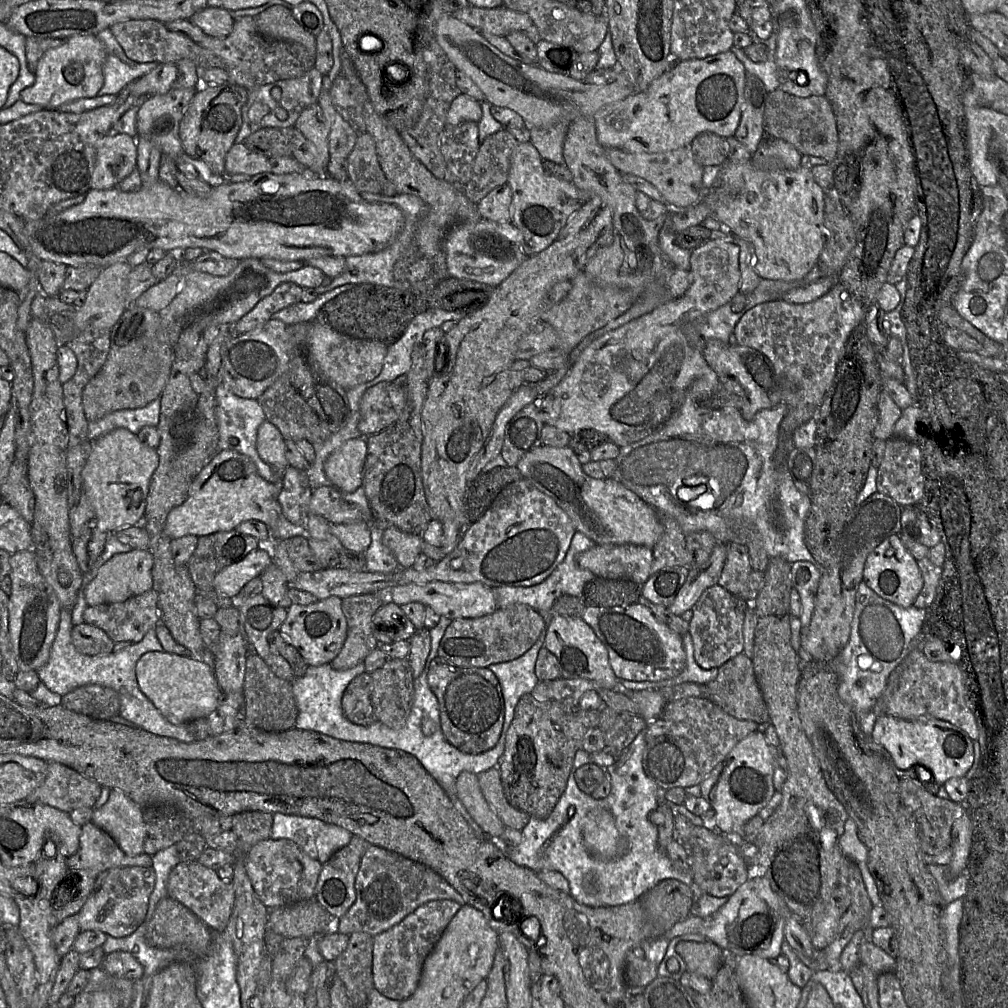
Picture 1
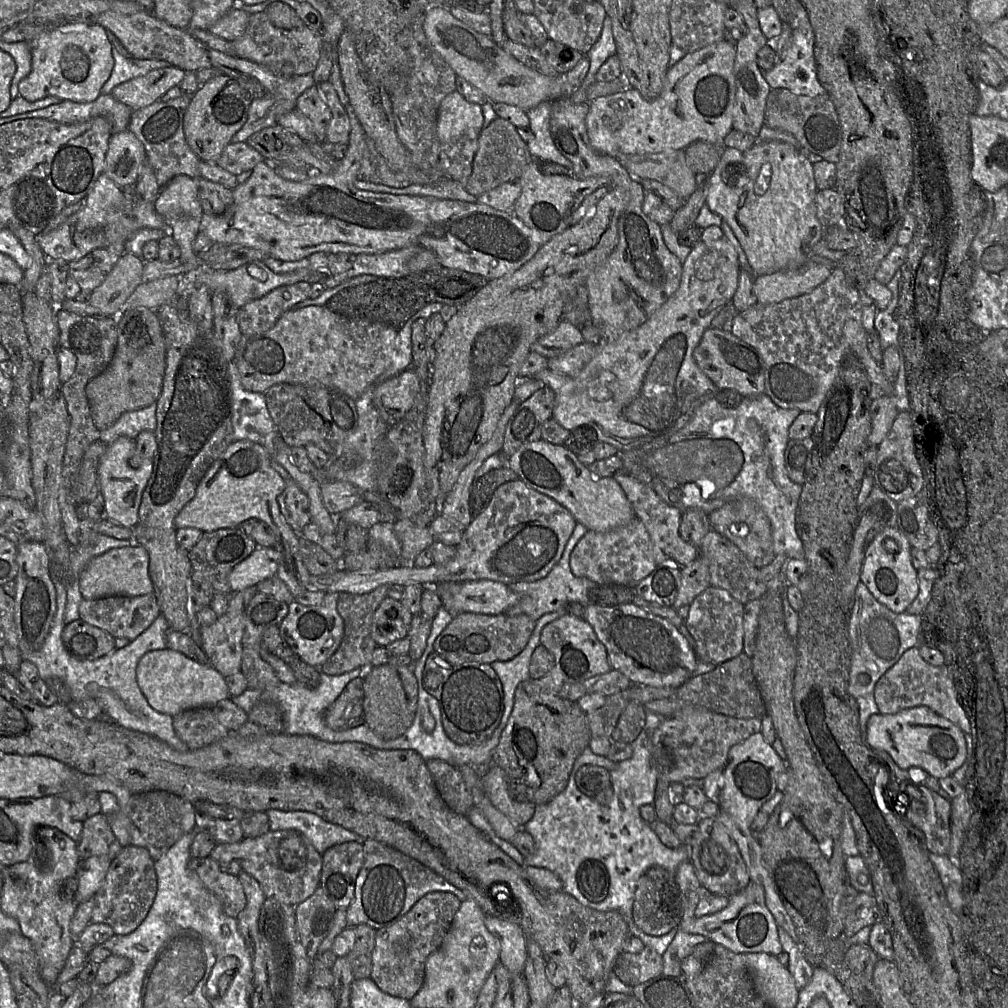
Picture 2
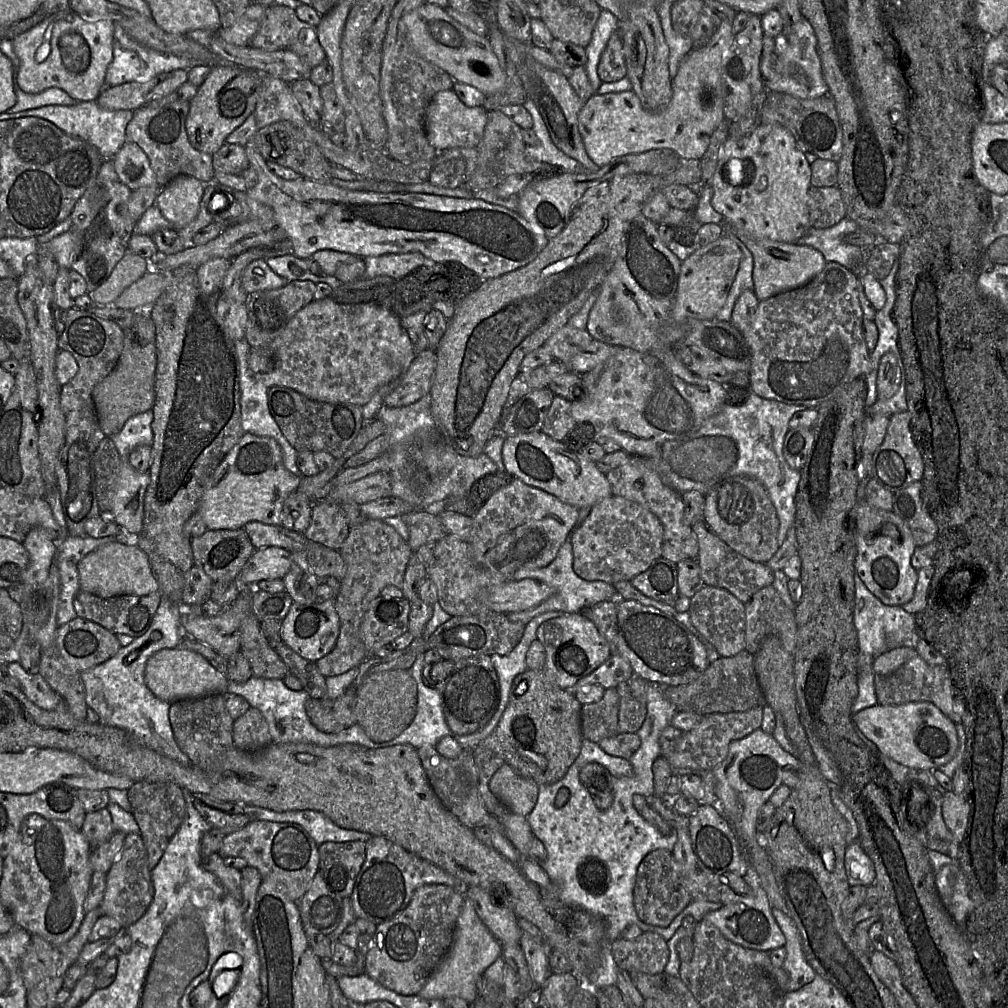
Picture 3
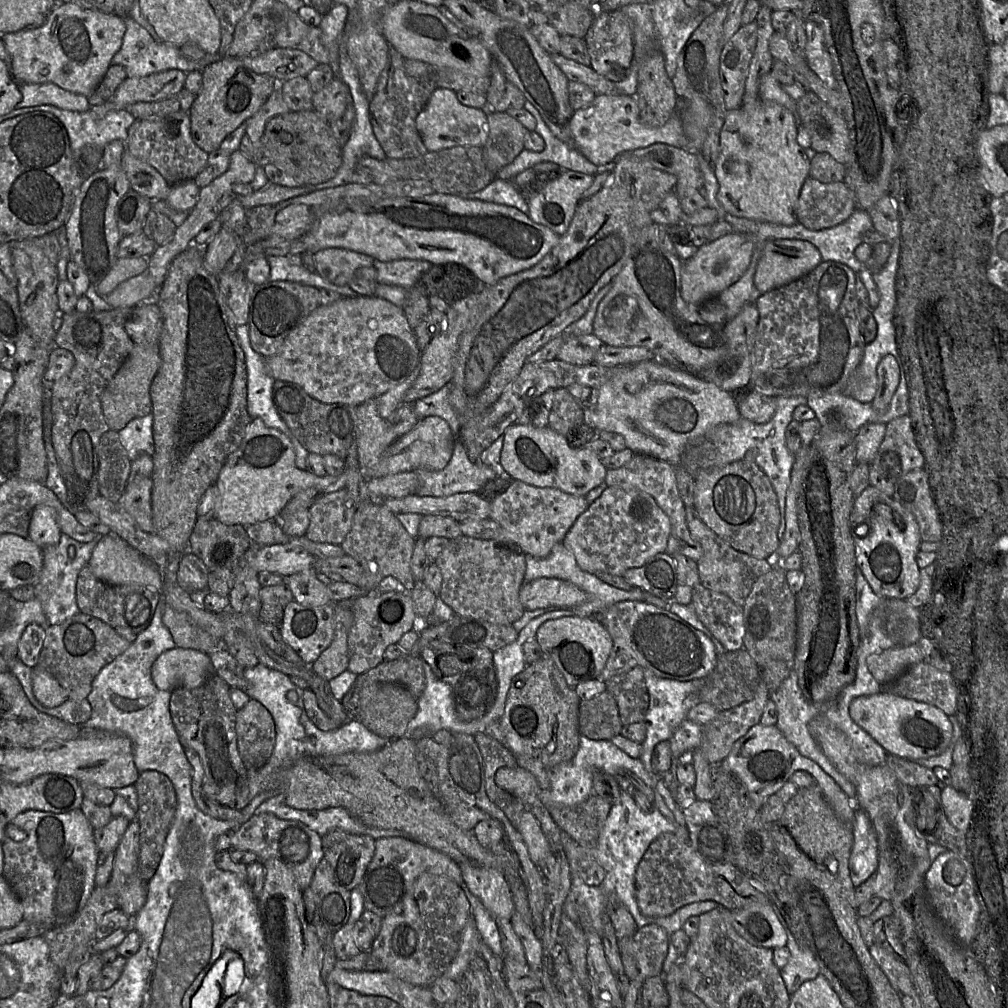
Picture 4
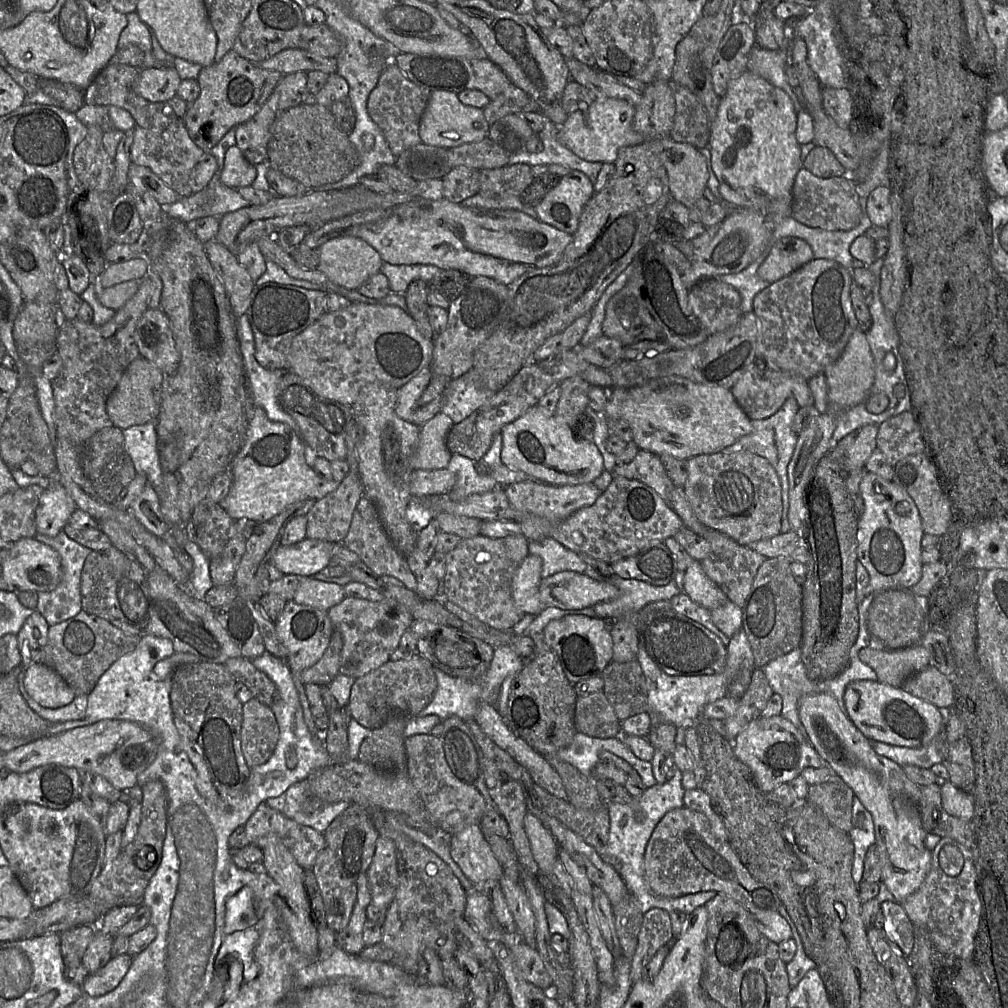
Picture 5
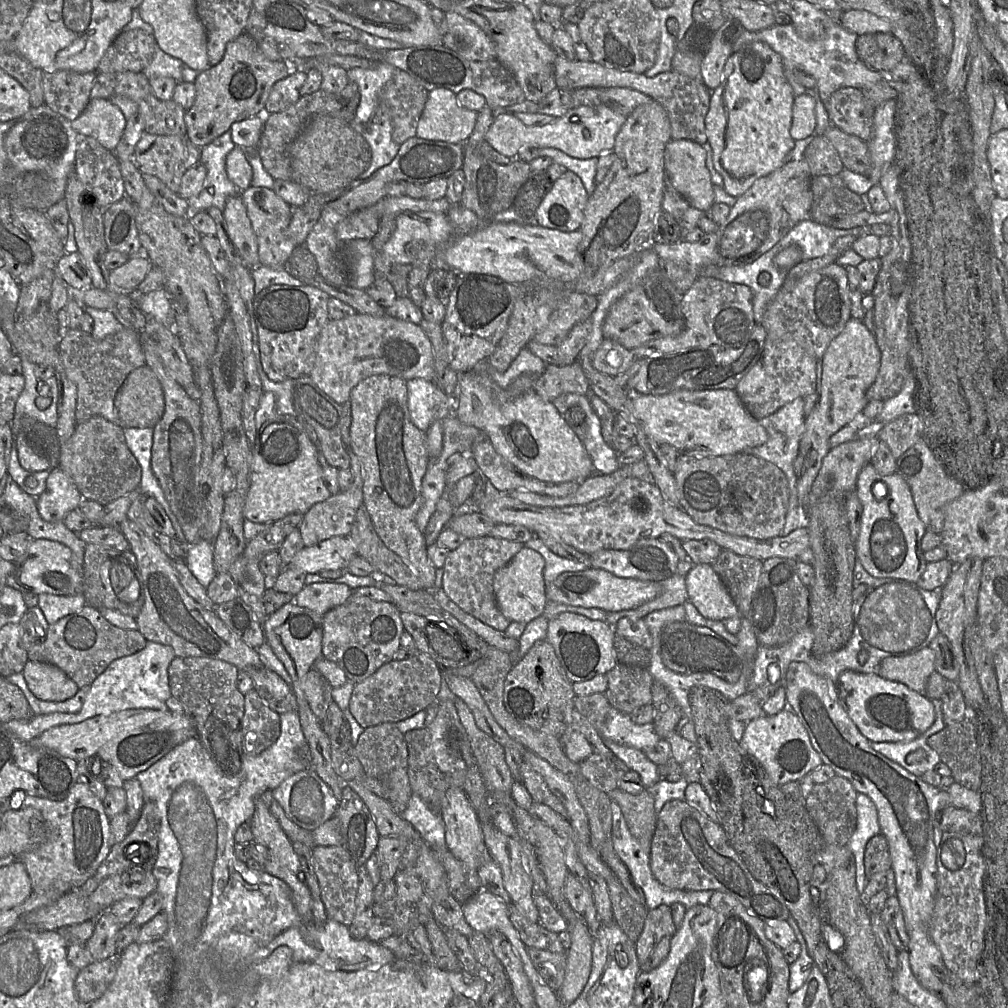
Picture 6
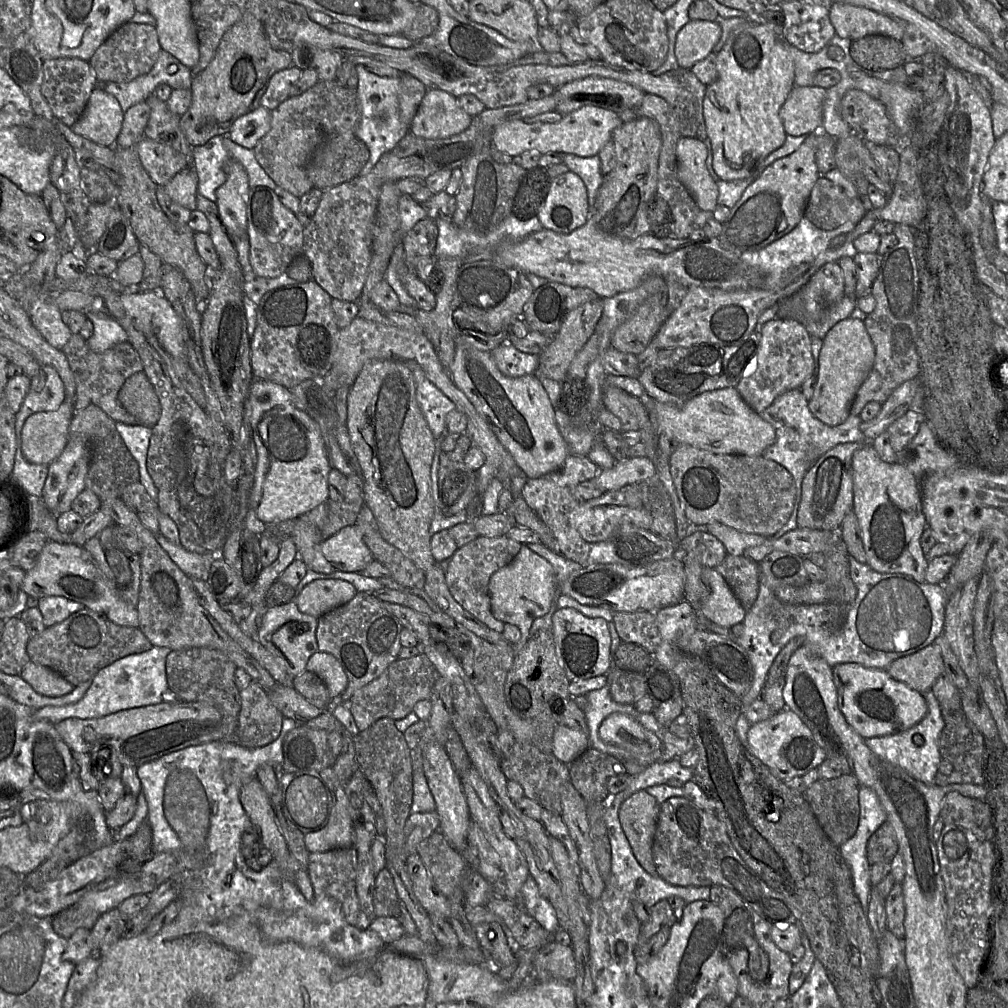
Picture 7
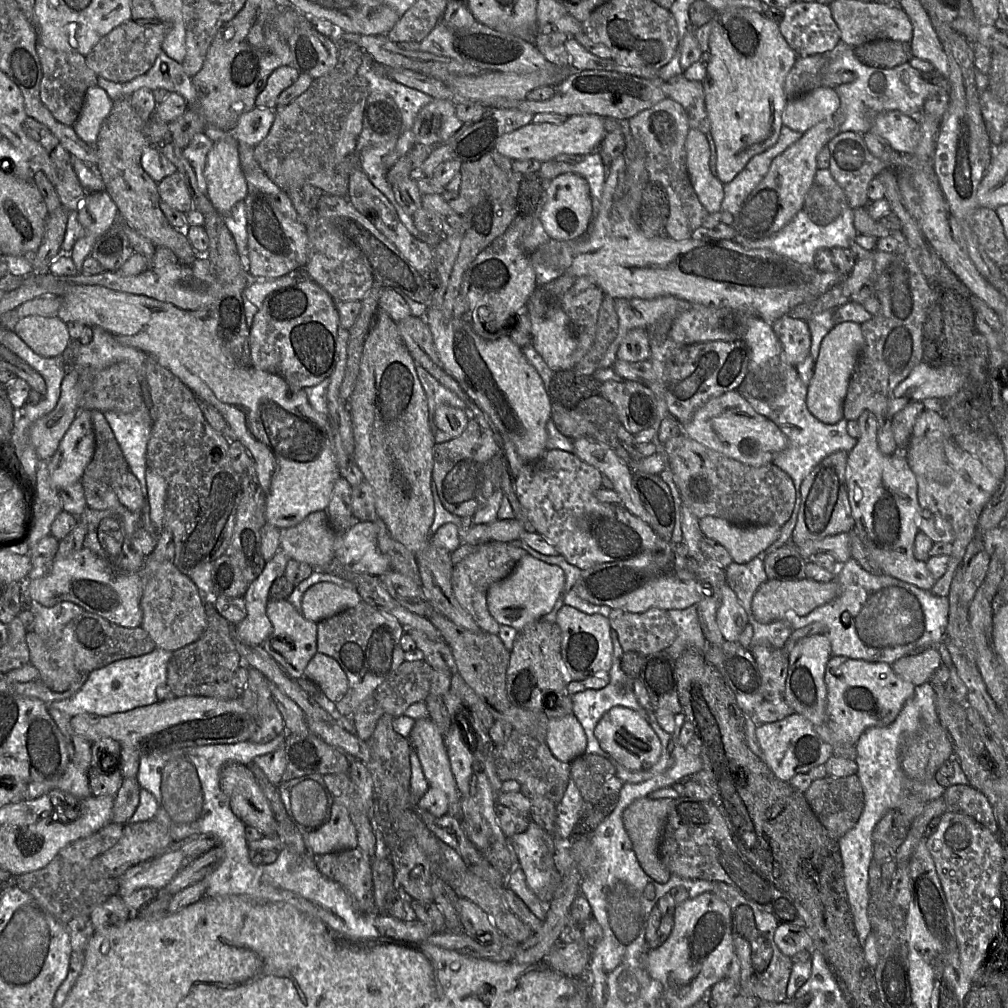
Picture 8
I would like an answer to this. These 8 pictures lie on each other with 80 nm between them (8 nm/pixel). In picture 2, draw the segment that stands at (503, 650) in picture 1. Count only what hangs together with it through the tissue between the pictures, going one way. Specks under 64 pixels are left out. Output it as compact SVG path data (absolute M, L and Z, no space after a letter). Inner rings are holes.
M462 613L454 616L453 621L437 637L433 649L451 666L508 661L525 649L535 626L536 621L525 614L509 616L506 613Z

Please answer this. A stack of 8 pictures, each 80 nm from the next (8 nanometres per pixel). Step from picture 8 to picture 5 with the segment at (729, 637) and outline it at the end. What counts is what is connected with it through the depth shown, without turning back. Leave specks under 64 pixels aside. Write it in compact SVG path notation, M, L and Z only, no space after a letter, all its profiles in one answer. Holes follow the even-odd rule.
M693 561L686 570L683 590L692 601L709 611L730 601L725 593L707 577L699 561Z

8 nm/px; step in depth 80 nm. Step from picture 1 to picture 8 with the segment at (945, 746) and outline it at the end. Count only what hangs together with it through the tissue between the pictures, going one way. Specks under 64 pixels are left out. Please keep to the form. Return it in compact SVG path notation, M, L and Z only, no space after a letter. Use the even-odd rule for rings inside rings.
M832 656L825 671L827 713L845 733L846 740L856 746L860 735L870 727L890 725L906 701L913 696L912 682L897 675L887 663L871 663L844 656Z

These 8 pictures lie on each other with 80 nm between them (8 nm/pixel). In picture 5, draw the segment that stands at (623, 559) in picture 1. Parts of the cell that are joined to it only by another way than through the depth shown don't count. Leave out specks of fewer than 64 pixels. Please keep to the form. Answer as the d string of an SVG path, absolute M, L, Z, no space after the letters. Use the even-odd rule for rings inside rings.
M614 477L608 487L588 506L559 522L550 537L577 554L585 554L609 565L633 556L652 543L674 537L683 527L682 519L651 487L635 479Z

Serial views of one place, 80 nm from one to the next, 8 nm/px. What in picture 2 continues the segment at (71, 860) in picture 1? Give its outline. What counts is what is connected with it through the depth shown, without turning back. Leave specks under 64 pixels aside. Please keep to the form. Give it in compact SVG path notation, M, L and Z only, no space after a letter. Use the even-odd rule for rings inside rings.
M100 812L83 822L81 840L78 843L81 861L102 855L115 859L121 849L106 814Z

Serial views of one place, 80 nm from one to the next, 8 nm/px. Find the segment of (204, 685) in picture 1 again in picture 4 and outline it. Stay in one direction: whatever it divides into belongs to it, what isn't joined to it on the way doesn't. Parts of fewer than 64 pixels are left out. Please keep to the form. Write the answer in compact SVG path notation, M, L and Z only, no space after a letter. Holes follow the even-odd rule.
M177 646L161 653L151 667L151 678L155 686L170 692L177 687L197 688L214 673L207 654Z

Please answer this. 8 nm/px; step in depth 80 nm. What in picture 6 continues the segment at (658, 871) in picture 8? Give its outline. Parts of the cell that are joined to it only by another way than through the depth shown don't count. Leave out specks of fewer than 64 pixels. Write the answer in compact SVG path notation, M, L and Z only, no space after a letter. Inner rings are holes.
M619 788L613 789L608 793L611 801L616 801L622 810L630 833L639 841L642 846L651 847L652 839L656 829L657 815L654 809L653 797L644 789L639 794L630 794Z

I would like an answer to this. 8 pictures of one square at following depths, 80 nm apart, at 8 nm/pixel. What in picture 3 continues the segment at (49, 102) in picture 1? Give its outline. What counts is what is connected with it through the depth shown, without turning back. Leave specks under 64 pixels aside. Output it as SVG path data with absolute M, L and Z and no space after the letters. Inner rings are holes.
M57 12L28 31L12 38L13 49L19 59L18 85L26 93L36 94L56 87L78 102L93 101L104 89L107 69L113 58L113 34L115 23L110 20L87 22L72 12Z

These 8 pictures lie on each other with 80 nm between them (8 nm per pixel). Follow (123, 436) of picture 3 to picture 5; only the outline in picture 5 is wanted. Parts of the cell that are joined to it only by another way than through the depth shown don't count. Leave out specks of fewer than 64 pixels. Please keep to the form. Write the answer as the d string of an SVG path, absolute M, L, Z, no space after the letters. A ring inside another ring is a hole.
M156 421L134 425L122 430L125 447L136 472L147 477L157 491L162 484L162 468L157 448Z

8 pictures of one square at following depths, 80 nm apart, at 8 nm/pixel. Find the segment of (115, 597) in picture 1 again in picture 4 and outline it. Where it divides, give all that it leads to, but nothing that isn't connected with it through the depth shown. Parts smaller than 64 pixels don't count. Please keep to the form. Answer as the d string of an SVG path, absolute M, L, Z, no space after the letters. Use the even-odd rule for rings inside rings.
M112 533L99 538L88 565L96 578L109 585L140 585L159 592L162 589L162 576L157 567L129 543Z

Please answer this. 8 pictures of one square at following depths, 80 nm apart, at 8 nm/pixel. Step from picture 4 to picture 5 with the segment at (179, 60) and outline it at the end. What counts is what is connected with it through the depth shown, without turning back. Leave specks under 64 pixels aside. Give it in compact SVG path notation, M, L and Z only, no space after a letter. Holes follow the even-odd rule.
M132 12L127 15L128 23L120 34L118 41L118 49L123 49L129 46L137 46L144 52L143 68L150 68L156 66L171 66L171 65L159 65L155 58L152 56L152 42L148 26L141 21L137 12Z

